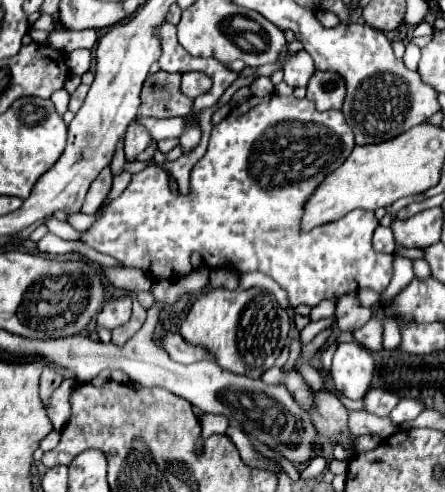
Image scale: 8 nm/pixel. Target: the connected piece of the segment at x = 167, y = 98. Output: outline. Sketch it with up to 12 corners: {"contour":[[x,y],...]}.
{"contour":[[152,73],[142,85],[140,115],[188,117],[194,101],[180,73]]}

